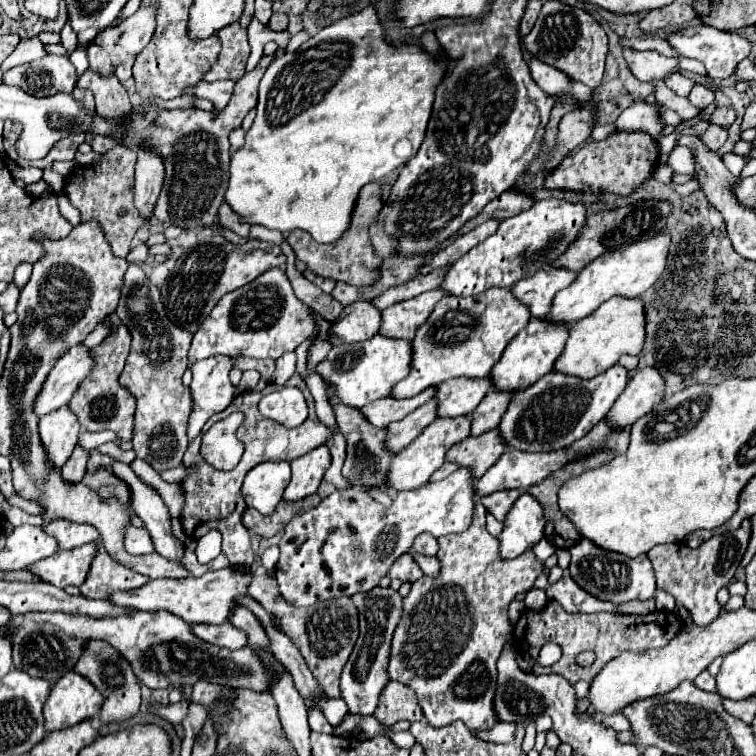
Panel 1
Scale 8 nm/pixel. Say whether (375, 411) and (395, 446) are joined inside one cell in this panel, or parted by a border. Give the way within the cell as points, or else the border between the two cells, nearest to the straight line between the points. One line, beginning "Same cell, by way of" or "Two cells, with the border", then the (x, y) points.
Two cells, with the border (387, 427), (392, 422), (402, 420), (402, 418), (417, 410), (422, 404), (429, 402), (435, 397)

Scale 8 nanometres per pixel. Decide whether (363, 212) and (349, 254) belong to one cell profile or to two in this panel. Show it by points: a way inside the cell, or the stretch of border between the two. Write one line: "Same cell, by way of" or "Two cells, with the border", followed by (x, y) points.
Same cell, by way of (355, 234)

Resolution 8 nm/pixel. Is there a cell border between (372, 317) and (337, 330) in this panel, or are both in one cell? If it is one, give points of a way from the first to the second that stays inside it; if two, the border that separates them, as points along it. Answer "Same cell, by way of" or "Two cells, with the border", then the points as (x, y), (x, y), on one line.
Same cell, by way of (354, 322)

